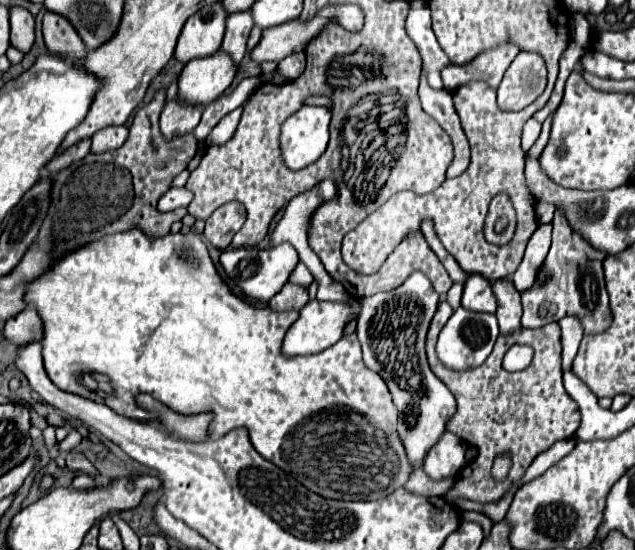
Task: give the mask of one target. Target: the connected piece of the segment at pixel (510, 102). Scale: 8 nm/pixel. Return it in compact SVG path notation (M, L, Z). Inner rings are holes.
M520 52L498 86L498 106L502 110L522 110L546 88L546 64L536 52Z

